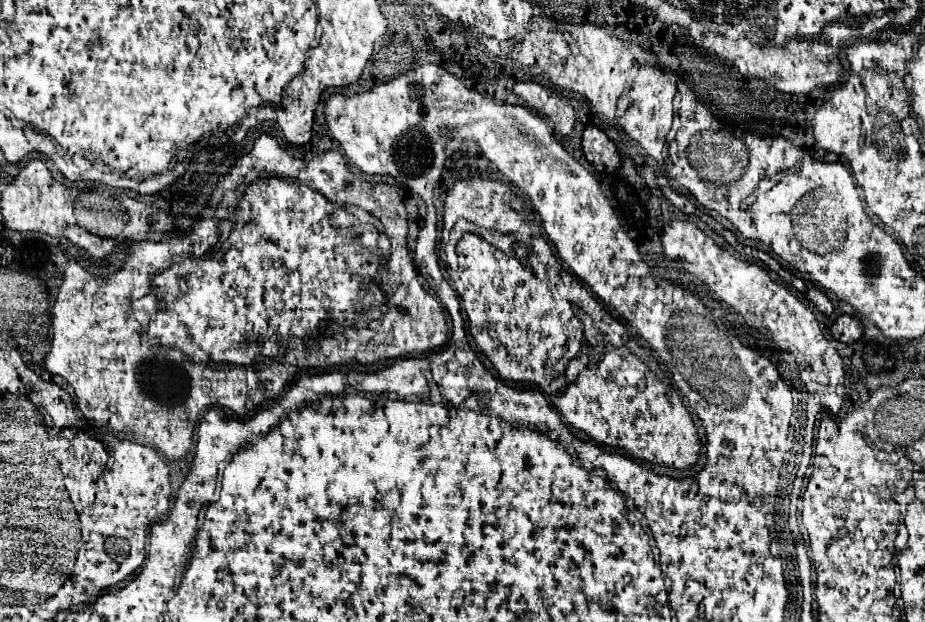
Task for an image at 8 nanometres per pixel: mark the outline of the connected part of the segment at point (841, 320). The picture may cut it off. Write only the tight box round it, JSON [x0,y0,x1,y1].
[831,315,863,343]

